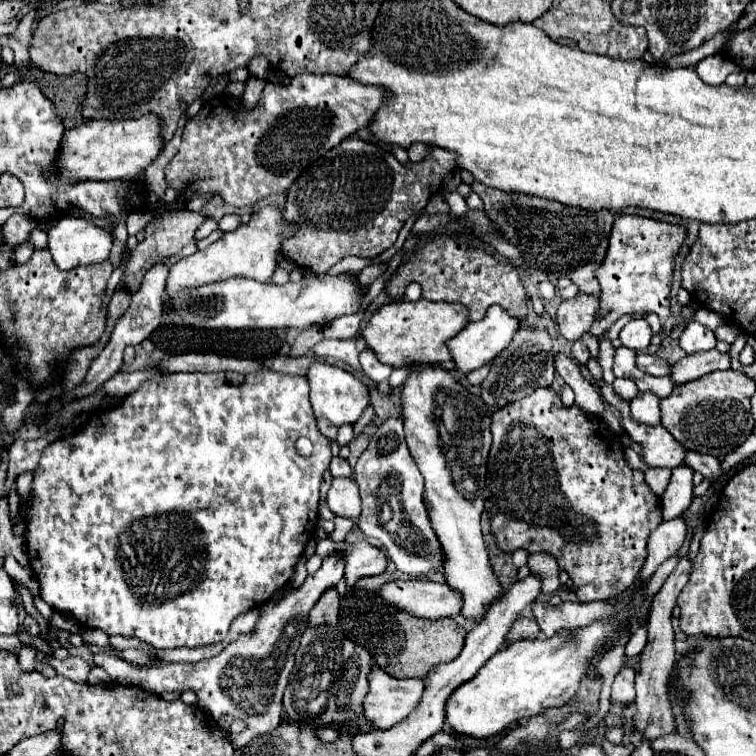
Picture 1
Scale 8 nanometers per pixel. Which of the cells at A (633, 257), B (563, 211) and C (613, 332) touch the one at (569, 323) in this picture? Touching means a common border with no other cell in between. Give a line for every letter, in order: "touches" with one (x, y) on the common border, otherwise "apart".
A: touches (595, 314)
B: touches (588, 294)
C: apart

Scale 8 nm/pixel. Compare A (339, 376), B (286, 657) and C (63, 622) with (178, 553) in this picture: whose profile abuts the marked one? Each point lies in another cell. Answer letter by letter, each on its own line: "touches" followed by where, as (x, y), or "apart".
A: touches (309, 398)
B: touches (264, 602)
C: touches (71, 617)

